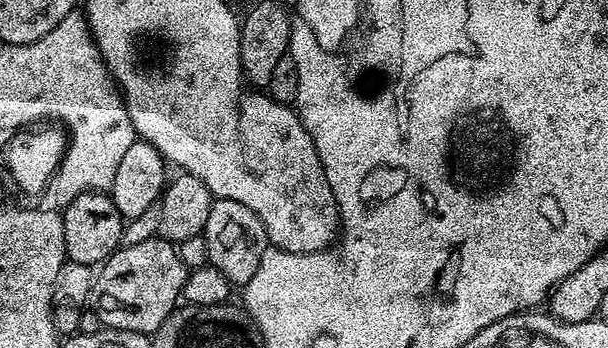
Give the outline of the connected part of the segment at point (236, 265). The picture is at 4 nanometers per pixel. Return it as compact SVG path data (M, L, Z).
M234 199L213 200L210 207L210 219L206 219L206 227L202 234L208 252L208 264L213 265L233 286L243 287L250 283L254 271L258 271L258 263L262 263L262 255L270 248L266 227L262 227L262 219L245 207L243 203L234 203Z

